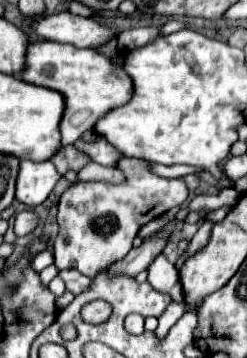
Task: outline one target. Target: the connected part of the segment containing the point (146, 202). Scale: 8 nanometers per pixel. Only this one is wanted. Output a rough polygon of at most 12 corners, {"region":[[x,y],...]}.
{"region":[[119,159],[59,199],[57,269],[93,277],[181,205],[183,179]]}

